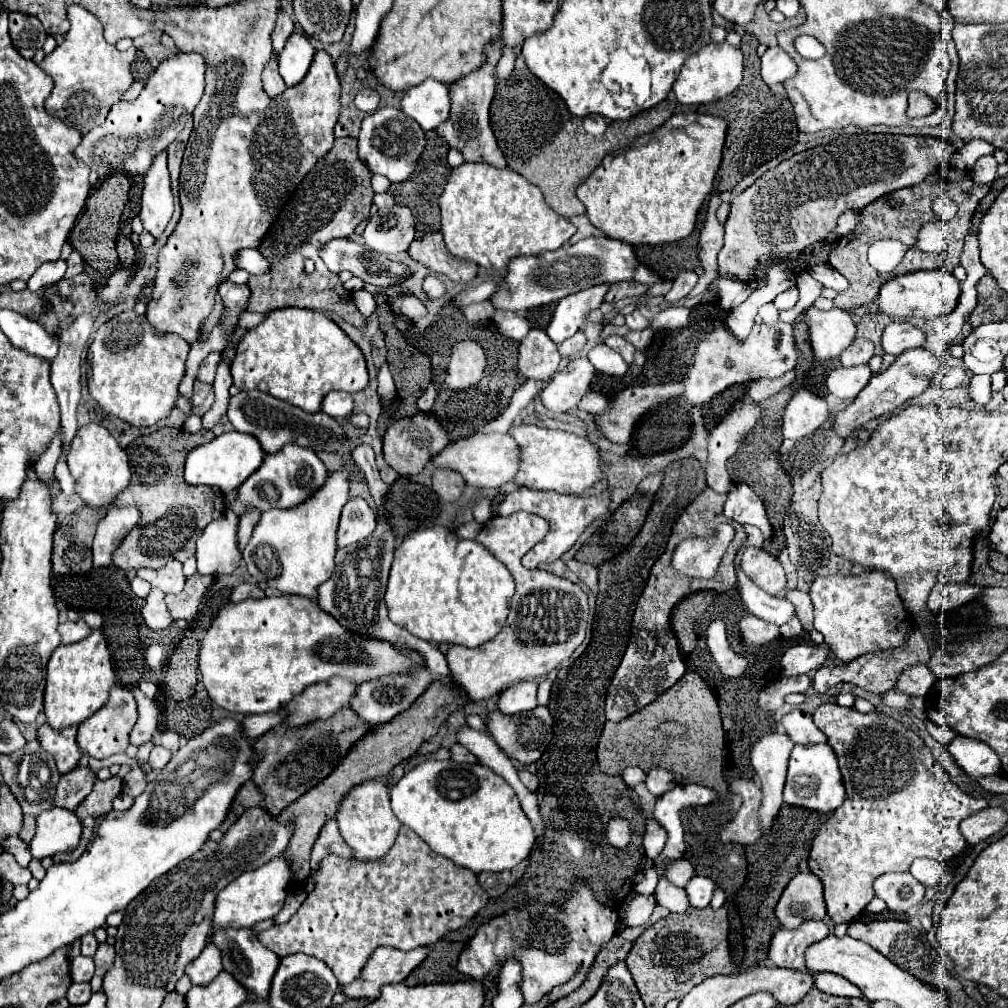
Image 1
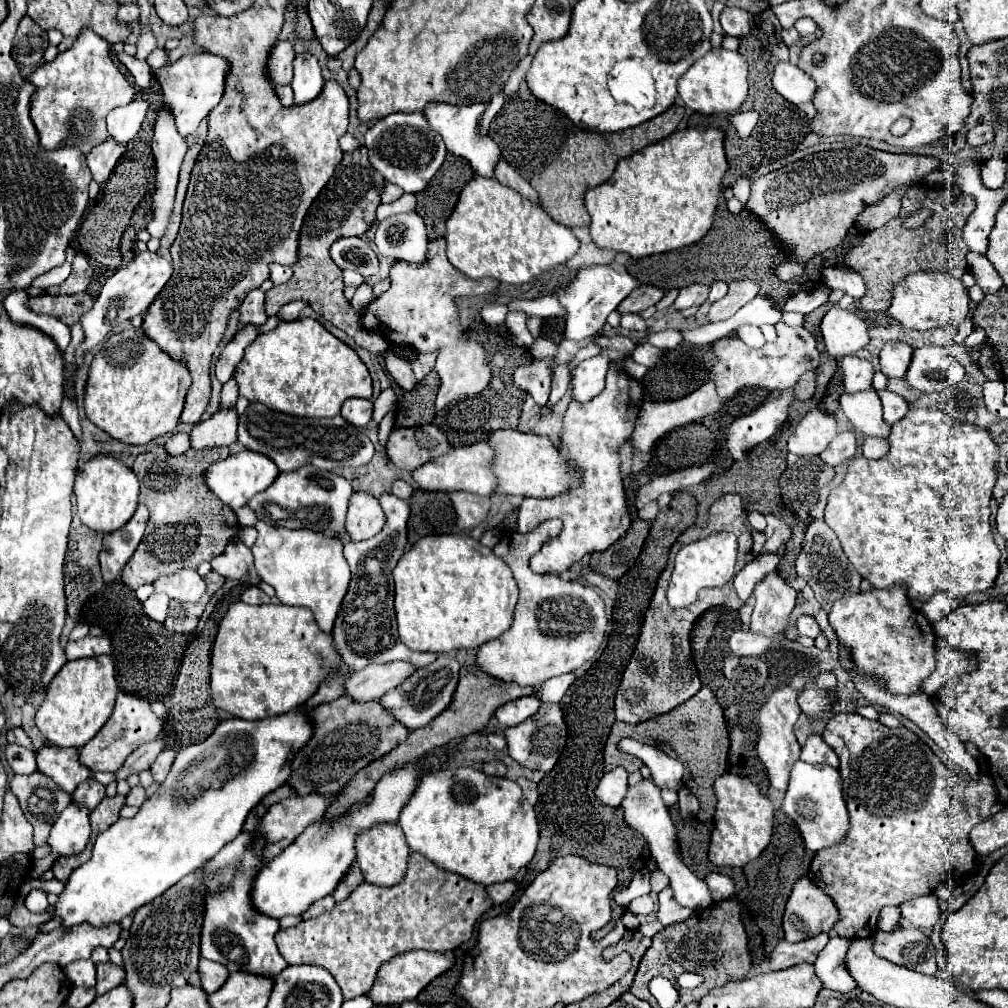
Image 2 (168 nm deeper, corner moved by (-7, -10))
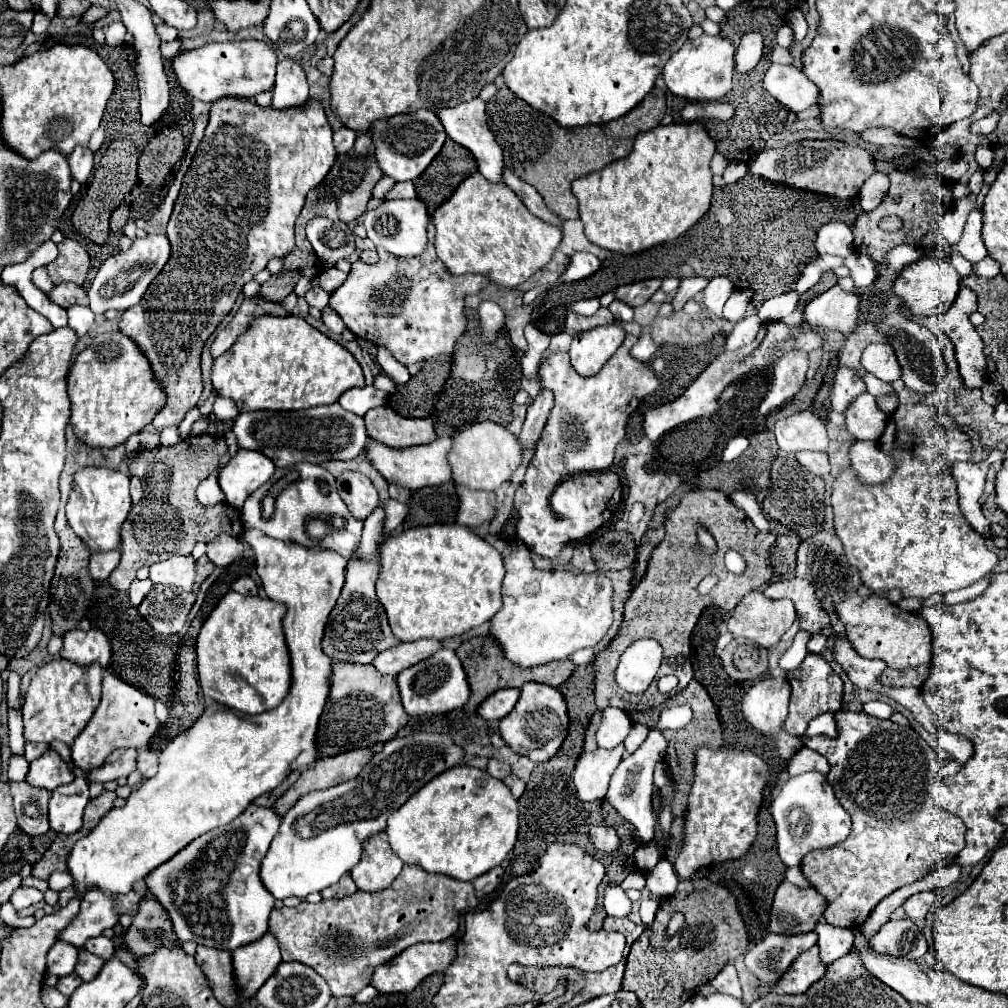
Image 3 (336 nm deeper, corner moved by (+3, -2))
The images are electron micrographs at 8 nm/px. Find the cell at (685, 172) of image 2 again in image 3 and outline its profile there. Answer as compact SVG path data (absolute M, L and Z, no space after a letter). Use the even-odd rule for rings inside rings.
M700 122L658 126L638 134L634 150L626 158L610 162L600 172L592 172L572 182L572 194L578 198L580 220L584 222L588 240L610 252L630 256L682 236L710 208L714 190L710 160L714 152L716 146Z

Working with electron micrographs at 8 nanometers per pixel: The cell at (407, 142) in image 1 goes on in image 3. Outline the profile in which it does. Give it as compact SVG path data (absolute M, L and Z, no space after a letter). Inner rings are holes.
M418 110L392 116L388 120L378 120L372 124L370 134L382 172L396 182L418 178L436 158L436 154L442 150L444 140L448 138L438 114L432 110Z

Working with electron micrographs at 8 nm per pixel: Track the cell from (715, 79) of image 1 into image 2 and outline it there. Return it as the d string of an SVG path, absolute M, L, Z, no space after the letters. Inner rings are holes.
M712 48L704 58L696 60L678 82L678 94L688 108L700 114L734 114L748 96L748 62L738 52Z

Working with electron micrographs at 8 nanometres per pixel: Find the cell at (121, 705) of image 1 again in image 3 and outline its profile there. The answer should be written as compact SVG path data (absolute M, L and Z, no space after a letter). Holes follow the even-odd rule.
M106 674L102 680L102 698L100 706L96 708L90 722L84 726L84 730L74 740L72 748L72 760L76 766L80 766L84 772L90 772L104 764L104 760L118 748L144 748L148 746L150 738L156 734L160 722L154 712L154 698L146 692L138 690L132 684L126 684L114 674Z

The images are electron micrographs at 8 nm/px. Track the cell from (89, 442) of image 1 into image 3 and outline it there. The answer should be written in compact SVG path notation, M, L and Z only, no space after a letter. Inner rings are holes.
M90 466L74 474L72 492L66 504L66 520L76 536L86 542L90 552L110 552L120 546L120 526L132 508L128 484L130 478L126 474L108 468Z

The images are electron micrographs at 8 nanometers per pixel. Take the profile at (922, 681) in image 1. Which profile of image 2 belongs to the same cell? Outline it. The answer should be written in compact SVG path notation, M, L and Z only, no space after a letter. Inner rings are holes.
M904 586L868 590L842 596L832 604L828 614L840 646L848 648L850 658L860 674L878 678L890 694L918 694L924 678L936 664L936 630L922 612L916 612L908 600Z

